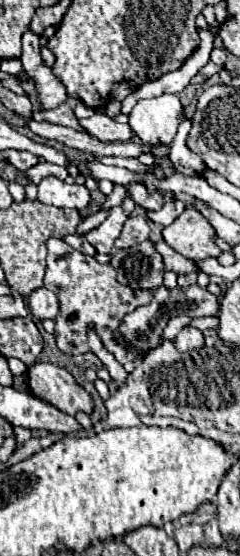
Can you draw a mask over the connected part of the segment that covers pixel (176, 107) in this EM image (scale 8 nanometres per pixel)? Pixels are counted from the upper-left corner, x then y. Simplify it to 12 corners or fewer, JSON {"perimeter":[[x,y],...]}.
{"perimeter":[[177,95],[141,99],[129,115],[147,145],[171,145],[183,107]]}

